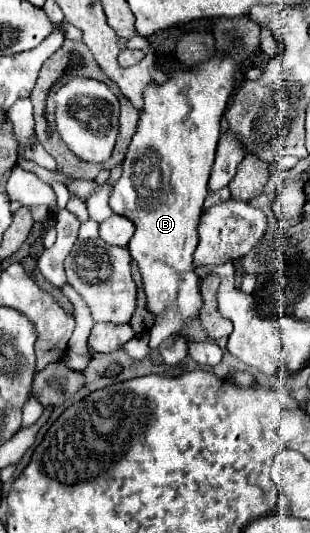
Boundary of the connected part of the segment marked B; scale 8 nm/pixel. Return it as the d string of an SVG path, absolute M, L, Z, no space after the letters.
M215 54L215 58L211 58L209 62L201 62L191 70L171 74L169 82L165 82L163 86L155 84L145 90L145 106L141 110L137 134L133 136L123 162L123 176L113 186L113 196L109 196L111 210L135 224L135 234L129 240L127 250L139 264L143 290L147 296L147 310L155 318L153 326L149 328L149 348L159 348L165 338L179 334L185 326L199 318L203 306L199 276L193 266L193 252L199 242L197 224L203 212L203 202L207 198L207 182L215 160L215 148L221 136L221 116L227 108L231 90L235 88L235 62L237 58Z

